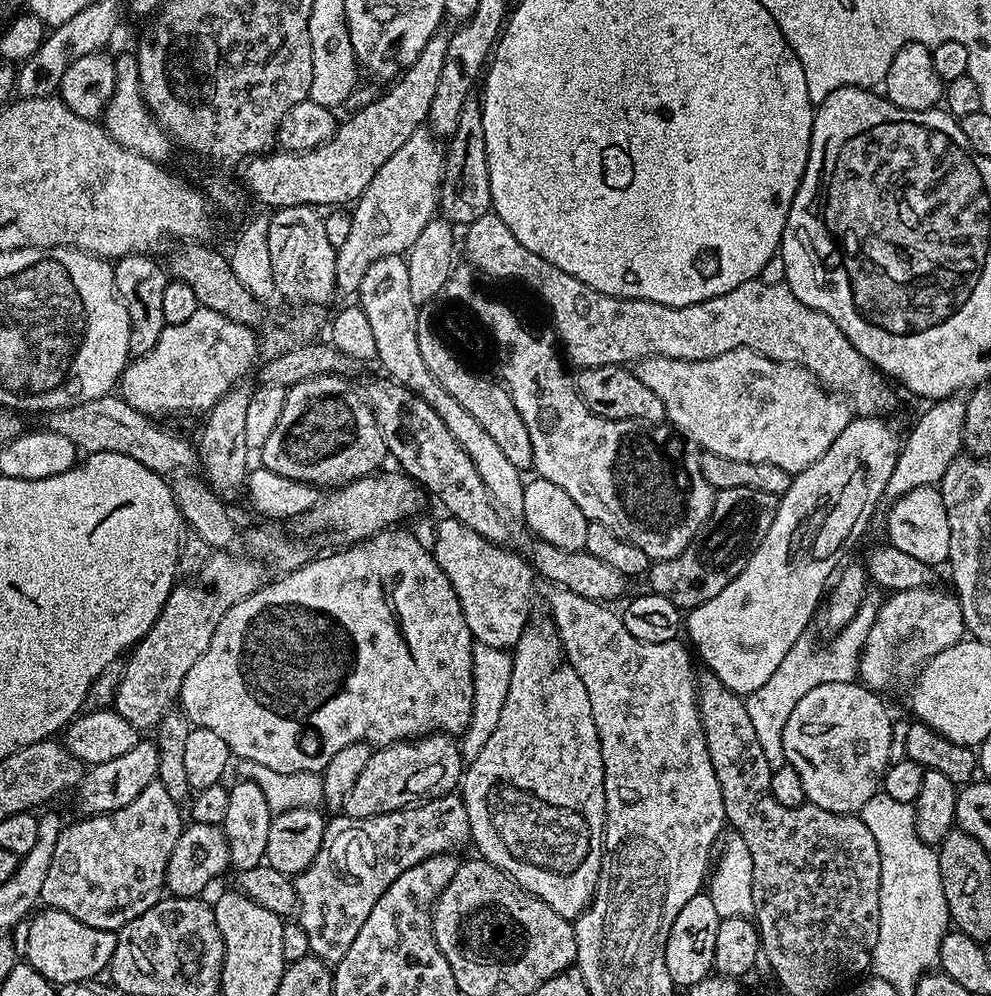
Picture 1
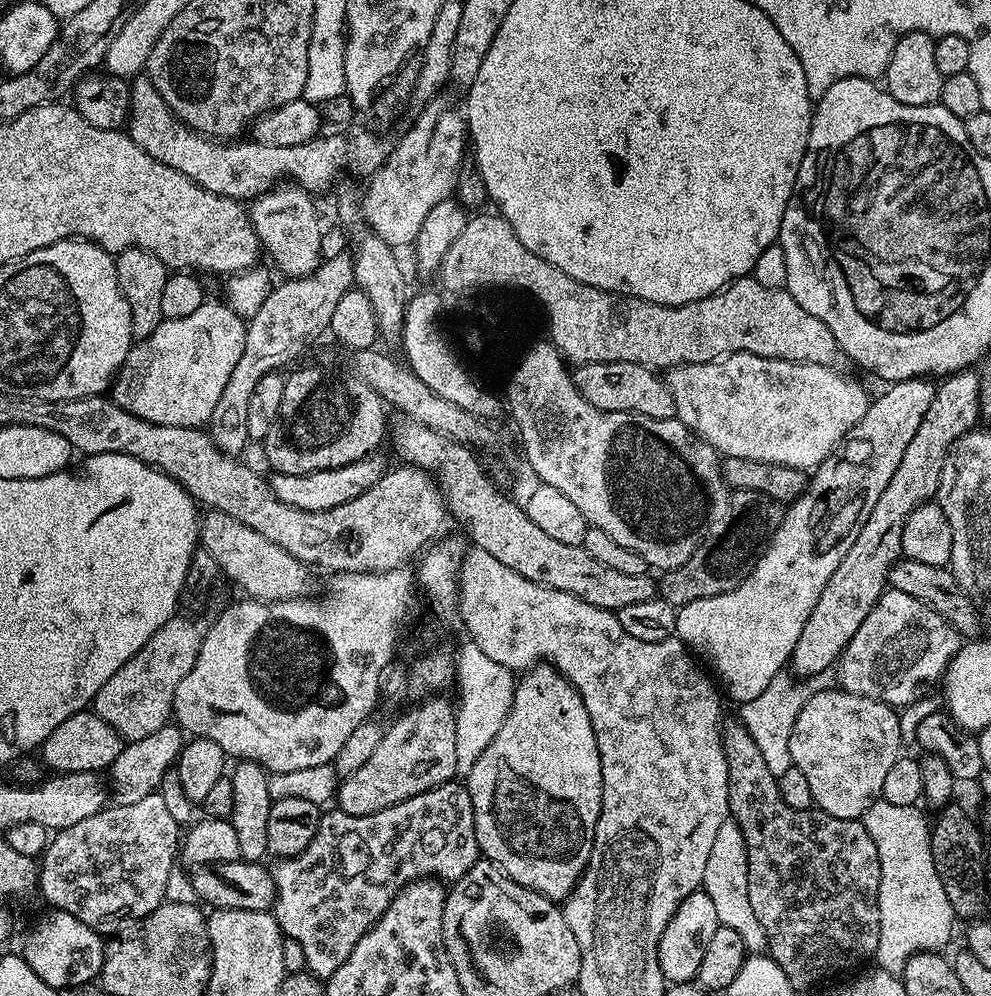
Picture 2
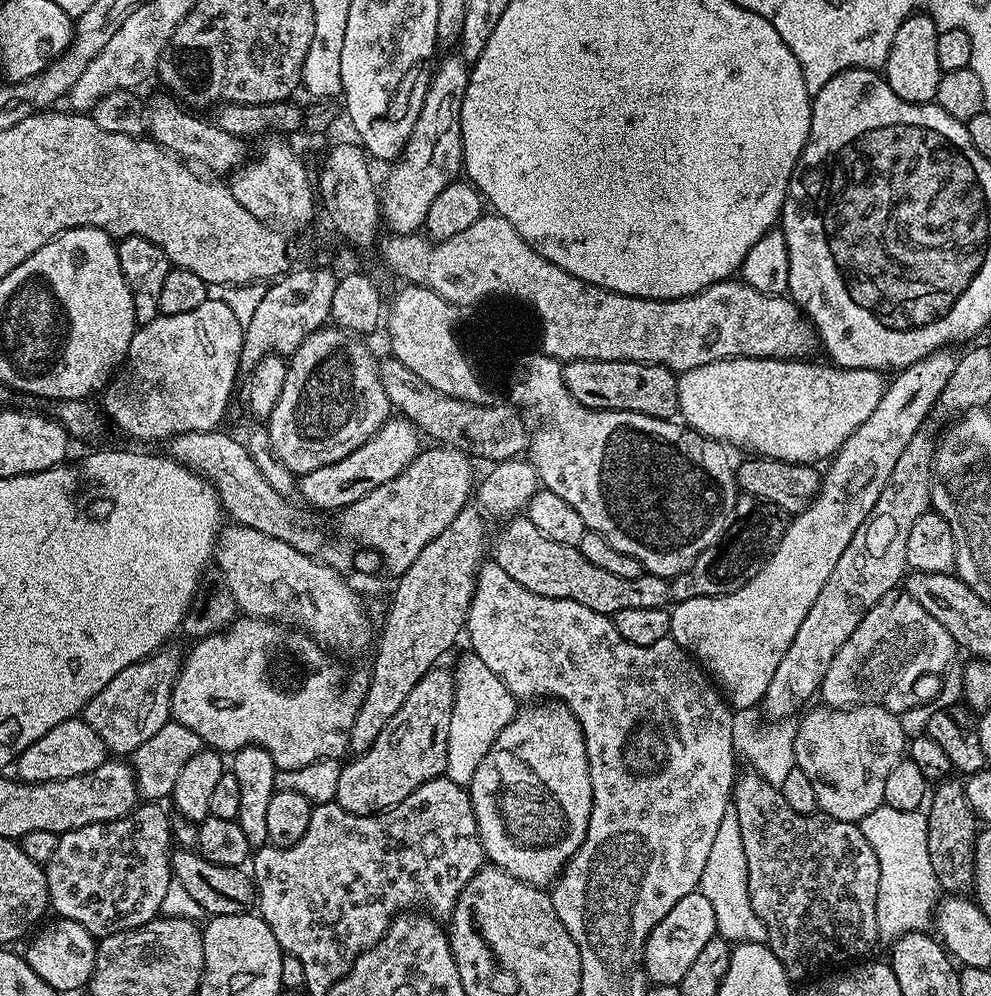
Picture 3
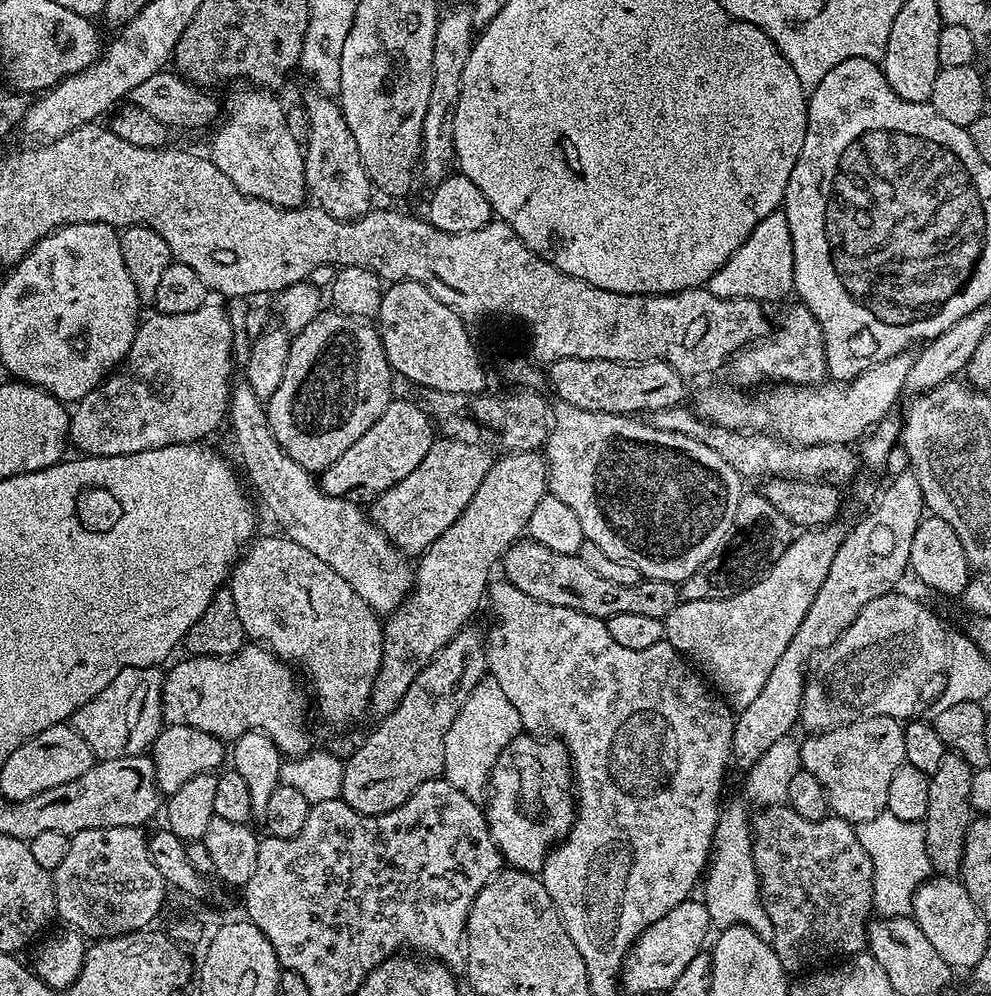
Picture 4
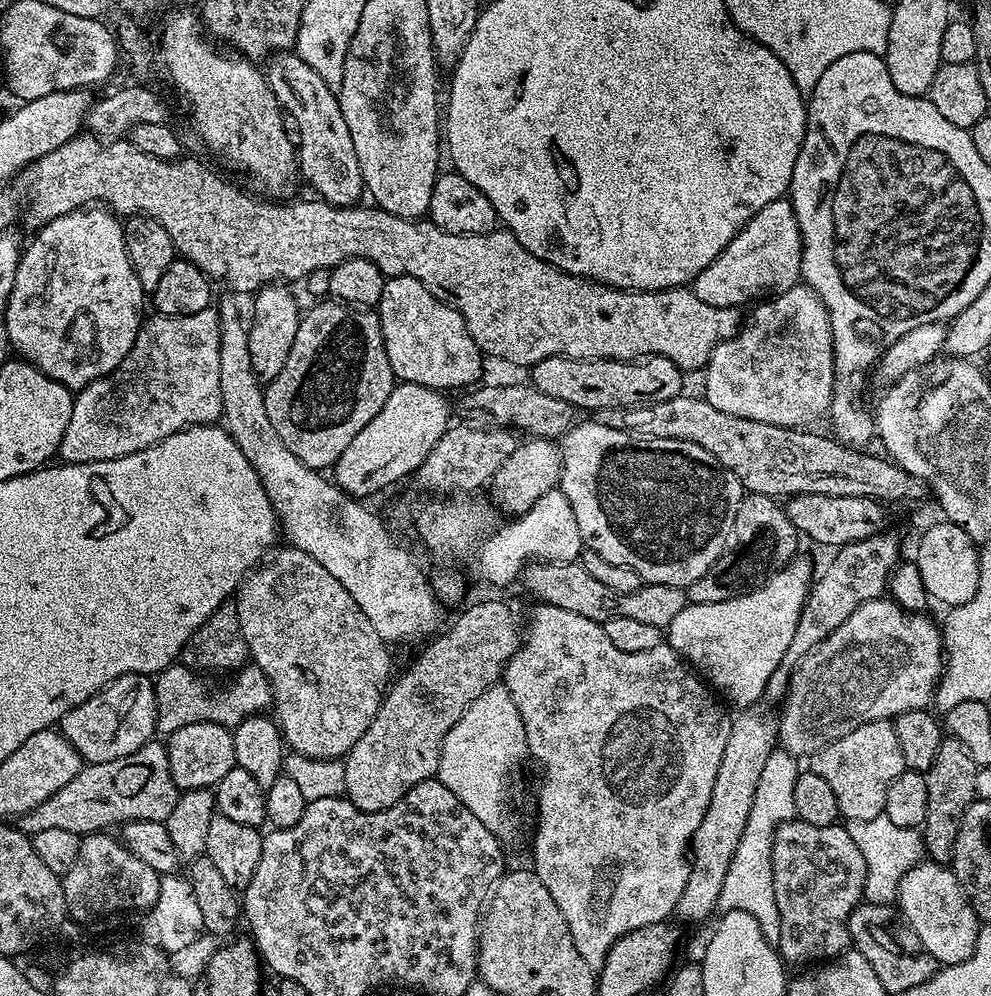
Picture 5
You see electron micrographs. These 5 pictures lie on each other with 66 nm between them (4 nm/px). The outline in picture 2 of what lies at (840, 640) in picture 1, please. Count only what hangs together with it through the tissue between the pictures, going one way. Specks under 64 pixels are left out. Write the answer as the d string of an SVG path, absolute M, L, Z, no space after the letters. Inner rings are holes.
M831 671L821 672L818 676L809 676L806 683L797 682L791 675L781 674L773 678L770 686L766 686L766 690L758 694L758 698L739 705L739 723L744 725L750 738L754 738L754 742L758 744L758 750L762 750L762 759L766 762L770 774L781 776L793 767L790 758L790 734L800 713L800 707L808 701L810 693L829 687L833 680ZM795 682L800 684L795 684ZM804 684L808 684L808 688Z

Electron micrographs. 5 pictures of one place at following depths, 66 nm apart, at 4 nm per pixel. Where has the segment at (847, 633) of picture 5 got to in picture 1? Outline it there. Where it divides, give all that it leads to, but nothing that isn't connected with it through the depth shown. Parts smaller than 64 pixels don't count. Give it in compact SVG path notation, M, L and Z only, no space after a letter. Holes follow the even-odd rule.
M929 586L918 590L902 590L891 593L885 604L881 603L876 612L874 626L870 626L870 634L866 634L866 646L860 655L859 683L873 690L888 688L892 680L899 676L915 677L920 669L934 658L934 654L942 654L950 646L965 639L966 629L962 618L962 606L959 599L951 591L943 592L940 586Z

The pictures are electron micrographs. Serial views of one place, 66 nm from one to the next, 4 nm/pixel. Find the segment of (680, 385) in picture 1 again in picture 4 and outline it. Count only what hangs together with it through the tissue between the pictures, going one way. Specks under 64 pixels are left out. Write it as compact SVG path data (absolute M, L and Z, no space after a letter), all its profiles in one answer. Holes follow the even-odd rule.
M905 350L898 353L896 356L889 356L887 360L883 360L880 364L875 364L869 368L860 370L857 376L853 376L847 382L821 382L819 384L786 384L783 382L776 382L771 385L769 392L760 392L757 396L747 396L744 392L731 392L728 388L712 388L700 400L698 411L705 420L711 420L714 424L721 424L727 428L739 428L741 430L759 430L762 432L771 432L773 436L779 436L782 440L787 440L790 444L847 444L849 446L856 443L869 430L875 429L876 425L882 420L889 419L892 407L896 404L896 399L899 398L900 392L905 391L904 383L906 382L906 374L910 374L910 366L914 366L916 361L915 355L911 351Z

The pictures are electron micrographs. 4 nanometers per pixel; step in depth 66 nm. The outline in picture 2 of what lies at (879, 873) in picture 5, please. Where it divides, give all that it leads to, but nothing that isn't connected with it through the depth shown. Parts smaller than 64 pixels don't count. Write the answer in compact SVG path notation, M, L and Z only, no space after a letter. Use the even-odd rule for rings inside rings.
M881 798L875 800L862 817L862 823L866 826L870 838L874 838L874 846L878 846L880 863L880 885L878 886L880 933L874 960L881 969L895 974L903 973L906 962L914 954L940 952L952 940L954 913L950 906L950 898L946 898L946 890L942 890L942 878L938 878L938 870L934 870L930 820L924 817L922 809L923 807L915 804L894 806Z

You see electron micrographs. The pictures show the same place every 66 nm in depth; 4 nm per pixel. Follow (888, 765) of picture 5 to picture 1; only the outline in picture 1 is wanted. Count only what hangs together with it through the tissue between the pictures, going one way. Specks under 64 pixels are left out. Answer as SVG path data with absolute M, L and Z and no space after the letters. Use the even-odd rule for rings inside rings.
M826 682L822 686L814 686L814 690L810 690L810 694L803 696L798 702L798 706L794 706L794 711L791 712L790 718L786 718L786 726L782 730L784 759L787 764L794 766L794 770L798 770L798 778L802 778L802 790L806 790L807 803L818 806L822 810L830 810L841 814L856 814L866 806L866 802L870 802L870 798L874 798L876 792L881 791L884 772L888 769L888 765L893 759L892 716L888 713L887 706L876 696L879 695L873 689L866 688L859 682Z

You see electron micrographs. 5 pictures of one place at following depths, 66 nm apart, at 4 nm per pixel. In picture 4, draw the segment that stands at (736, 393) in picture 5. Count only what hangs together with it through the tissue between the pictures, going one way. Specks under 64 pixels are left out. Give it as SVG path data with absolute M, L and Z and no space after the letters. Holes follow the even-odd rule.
M789 303L789 308L781 314L780 325L777 328L775 325L771 335L749 347L741 348L731 357L734 379L768 380L767 382L786 384L819 384L825 379L824 327L806 305L792 303Z

